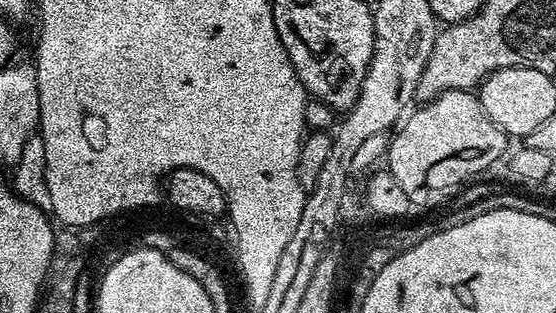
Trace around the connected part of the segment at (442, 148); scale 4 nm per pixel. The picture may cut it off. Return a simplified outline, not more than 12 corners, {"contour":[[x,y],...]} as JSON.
{"contour":[[467,89],[413,109],[389,173],[413,207],[484,174],[505,130]]}

